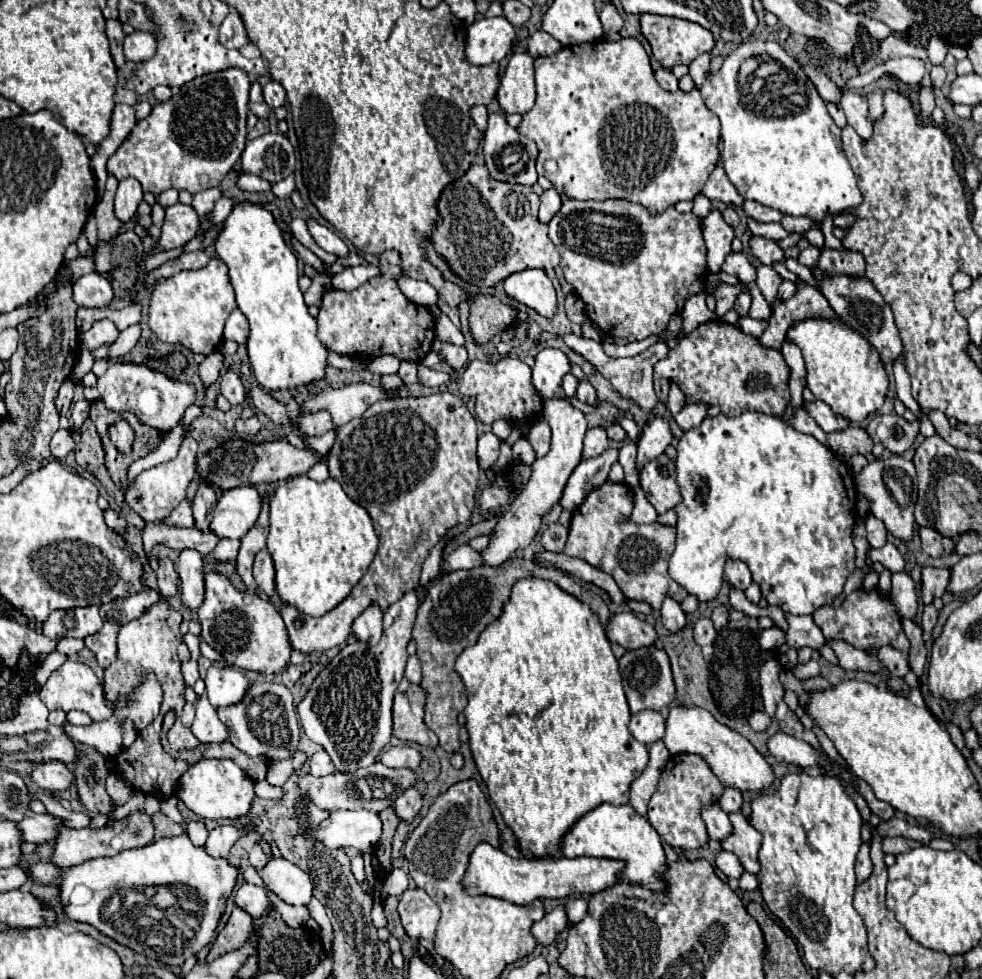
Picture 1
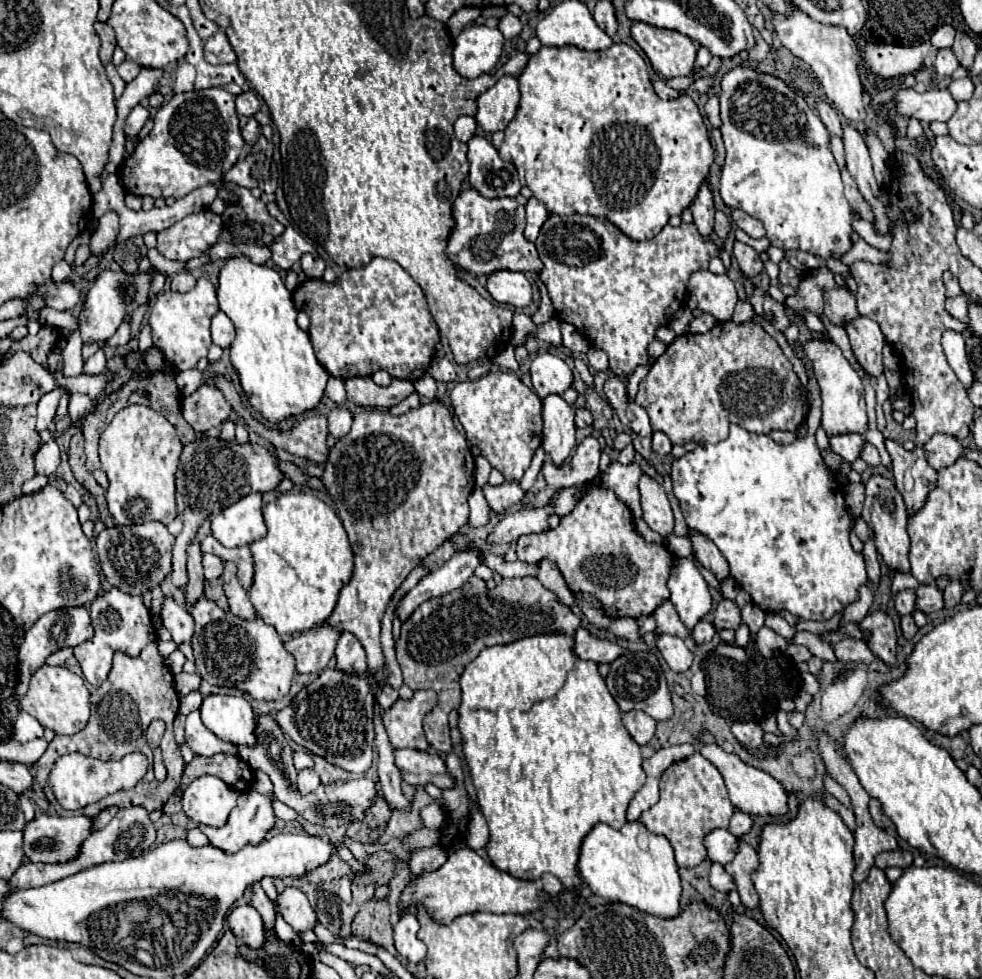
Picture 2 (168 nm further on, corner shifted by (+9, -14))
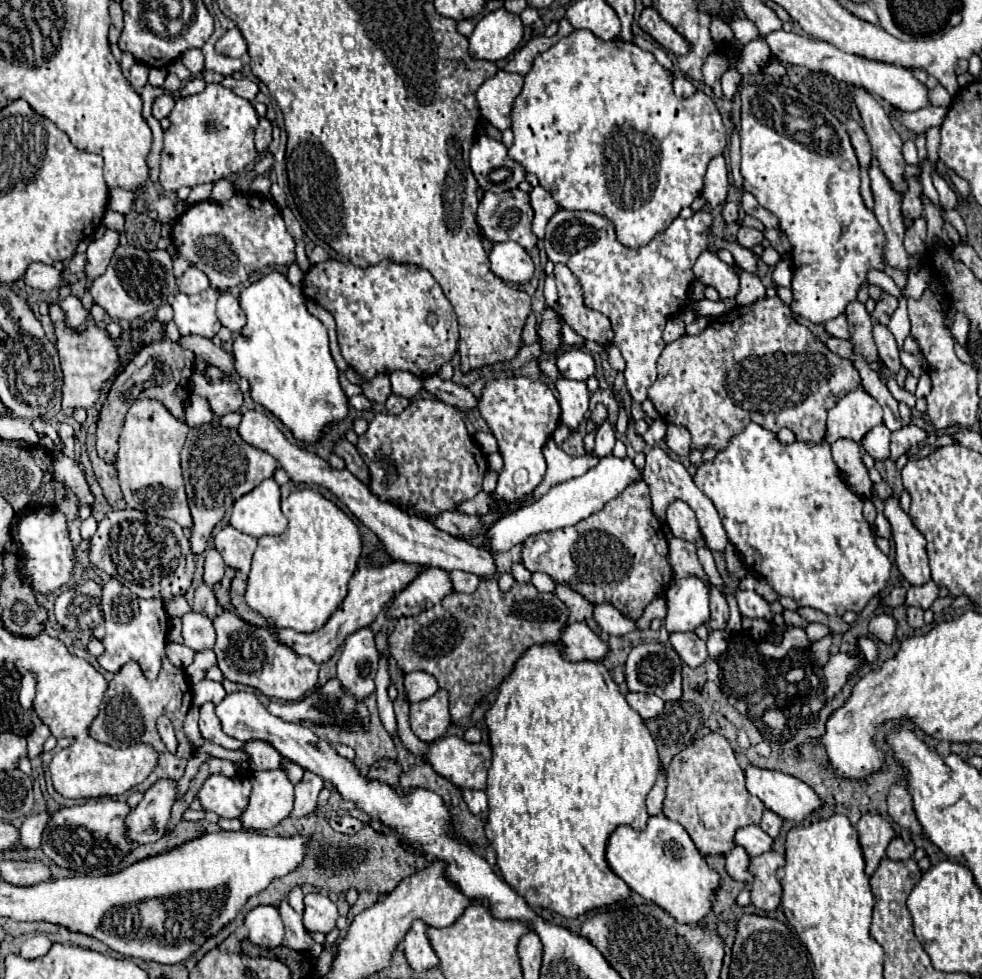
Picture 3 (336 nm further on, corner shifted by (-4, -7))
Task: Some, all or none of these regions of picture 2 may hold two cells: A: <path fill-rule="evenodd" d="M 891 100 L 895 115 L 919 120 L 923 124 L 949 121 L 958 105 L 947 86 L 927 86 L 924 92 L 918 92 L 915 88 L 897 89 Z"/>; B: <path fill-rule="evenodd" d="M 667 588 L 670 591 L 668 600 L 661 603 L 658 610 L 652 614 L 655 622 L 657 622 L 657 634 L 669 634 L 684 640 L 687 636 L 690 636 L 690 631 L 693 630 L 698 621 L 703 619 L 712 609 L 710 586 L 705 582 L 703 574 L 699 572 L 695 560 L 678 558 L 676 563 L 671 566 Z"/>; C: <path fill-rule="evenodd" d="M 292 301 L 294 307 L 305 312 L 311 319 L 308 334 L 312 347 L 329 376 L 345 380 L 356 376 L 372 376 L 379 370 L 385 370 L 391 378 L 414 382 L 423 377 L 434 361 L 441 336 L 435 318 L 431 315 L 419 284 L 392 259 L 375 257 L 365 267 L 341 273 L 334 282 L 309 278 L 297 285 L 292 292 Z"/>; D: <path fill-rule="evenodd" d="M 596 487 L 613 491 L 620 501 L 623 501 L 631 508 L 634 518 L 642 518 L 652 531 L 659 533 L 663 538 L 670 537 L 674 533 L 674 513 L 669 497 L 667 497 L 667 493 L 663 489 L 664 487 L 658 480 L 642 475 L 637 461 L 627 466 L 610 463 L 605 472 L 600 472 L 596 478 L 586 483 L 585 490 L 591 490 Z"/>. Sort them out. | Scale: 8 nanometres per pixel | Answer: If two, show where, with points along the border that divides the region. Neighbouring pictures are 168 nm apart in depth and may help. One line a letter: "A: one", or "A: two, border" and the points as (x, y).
A: one
B: two, border (667, 600), (672, 604), (678, 618), (689, 631)
C: one
D: two, border (642, 475), (637, 485), (642, 517)

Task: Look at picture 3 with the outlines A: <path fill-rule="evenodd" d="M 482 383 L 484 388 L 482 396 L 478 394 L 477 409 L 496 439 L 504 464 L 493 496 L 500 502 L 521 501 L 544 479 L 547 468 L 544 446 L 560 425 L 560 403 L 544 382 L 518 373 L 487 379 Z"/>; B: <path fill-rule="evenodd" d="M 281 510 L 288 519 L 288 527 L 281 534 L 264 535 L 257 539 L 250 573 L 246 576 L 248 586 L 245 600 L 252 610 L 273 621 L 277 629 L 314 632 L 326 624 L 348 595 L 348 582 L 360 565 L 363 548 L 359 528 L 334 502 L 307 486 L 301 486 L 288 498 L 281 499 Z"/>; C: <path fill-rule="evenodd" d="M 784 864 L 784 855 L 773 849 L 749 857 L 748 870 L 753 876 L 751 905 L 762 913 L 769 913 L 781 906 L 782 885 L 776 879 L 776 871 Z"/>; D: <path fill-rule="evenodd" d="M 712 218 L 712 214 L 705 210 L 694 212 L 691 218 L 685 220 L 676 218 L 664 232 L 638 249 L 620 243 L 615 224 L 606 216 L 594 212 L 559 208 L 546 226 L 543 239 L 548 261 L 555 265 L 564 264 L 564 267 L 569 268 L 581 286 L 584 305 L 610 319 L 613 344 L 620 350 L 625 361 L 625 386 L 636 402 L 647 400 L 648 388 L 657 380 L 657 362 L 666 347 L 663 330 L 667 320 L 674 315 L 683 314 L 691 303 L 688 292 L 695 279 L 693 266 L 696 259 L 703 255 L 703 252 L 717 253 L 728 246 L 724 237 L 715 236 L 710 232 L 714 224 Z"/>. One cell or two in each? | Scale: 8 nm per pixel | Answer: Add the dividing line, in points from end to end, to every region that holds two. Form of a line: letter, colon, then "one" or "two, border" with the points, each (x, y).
A: one
B: one
C: one
D: one

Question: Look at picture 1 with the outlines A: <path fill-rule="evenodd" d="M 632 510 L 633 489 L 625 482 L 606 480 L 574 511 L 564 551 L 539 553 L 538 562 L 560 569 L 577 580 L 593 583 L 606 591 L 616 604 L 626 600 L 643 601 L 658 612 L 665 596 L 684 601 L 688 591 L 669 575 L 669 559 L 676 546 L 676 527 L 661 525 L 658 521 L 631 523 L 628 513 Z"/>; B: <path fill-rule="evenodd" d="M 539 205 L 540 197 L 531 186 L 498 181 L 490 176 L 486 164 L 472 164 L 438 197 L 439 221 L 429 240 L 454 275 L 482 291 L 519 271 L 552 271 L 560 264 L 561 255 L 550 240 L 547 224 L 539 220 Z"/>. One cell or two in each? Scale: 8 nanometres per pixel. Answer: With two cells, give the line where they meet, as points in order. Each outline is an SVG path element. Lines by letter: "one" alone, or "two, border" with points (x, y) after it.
A: two, border (562, 552), (581, 558), (607, 572), (617, 584), (625, 600)
B: one

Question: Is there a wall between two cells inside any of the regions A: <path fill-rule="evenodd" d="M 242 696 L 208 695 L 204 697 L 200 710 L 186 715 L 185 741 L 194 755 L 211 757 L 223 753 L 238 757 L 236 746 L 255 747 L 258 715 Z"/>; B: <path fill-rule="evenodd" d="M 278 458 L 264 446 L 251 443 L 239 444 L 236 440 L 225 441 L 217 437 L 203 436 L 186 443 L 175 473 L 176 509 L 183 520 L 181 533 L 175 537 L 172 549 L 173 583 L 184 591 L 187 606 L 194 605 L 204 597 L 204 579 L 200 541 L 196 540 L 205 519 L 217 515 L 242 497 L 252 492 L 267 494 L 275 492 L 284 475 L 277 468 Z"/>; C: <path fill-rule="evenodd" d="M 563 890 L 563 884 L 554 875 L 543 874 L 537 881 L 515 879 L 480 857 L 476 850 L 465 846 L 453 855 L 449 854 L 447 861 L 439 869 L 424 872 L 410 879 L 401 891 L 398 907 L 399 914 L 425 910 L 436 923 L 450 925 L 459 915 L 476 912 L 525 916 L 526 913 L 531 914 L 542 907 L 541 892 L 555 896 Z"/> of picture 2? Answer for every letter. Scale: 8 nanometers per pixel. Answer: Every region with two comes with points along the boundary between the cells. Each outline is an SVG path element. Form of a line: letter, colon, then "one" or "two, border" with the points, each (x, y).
A: two, border (200, 710), (199, 716), (201, 721), (210, 730), (223, 740), (236, 745)
B: two, border (195, 539), (187, 547), (185, 563), (187, 579), (185, 586), (182, 588)
C: one

